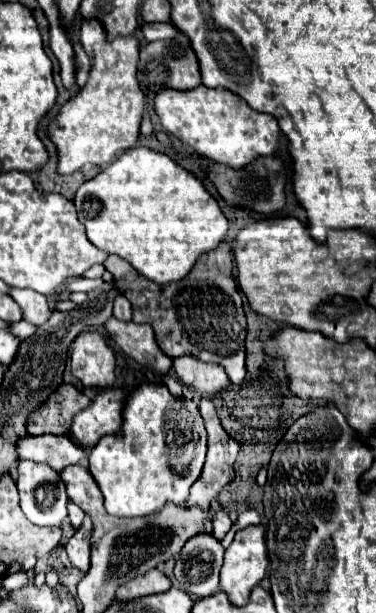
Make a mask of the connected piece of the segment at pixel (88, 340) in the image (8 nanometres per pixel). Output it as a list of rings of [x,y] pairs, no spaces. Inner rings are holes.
[[[98,332],[76,336],[70,368],[84,386],[110,386],[114,382],[114,354]]]

